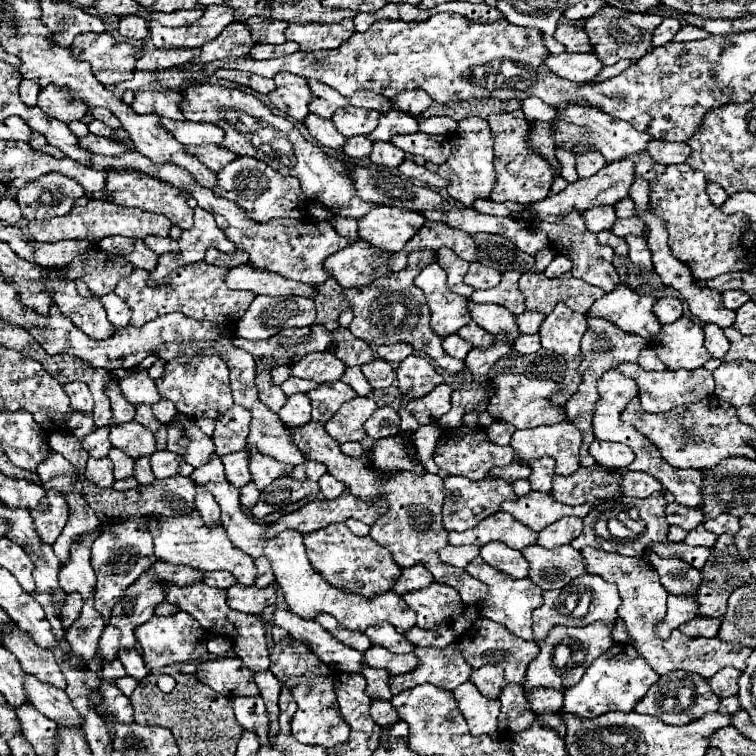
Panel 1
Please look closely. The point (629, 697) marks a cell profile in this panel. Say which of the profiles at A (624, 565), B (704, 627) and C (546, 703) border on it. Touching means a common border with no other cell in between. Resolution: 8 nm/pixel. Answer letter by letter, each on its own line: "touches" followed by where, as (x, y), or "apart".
A: touches (646, 661)
B: apart
C: touches (563, 702)

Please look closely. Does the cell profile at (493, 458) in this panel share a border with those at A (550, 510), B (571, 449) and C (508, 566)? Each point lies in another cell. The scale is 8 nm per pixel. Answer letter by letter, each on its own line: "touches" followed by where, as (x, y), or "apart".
A: apart
B: touches (513, 450)
C: apart

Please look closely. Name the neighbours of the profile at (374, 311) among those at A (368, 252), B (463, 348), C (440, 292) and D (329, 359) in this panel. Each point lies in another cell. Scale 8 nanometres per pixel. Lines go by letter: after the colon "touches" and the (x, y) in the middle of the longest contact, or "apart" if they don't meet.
A: touches (369, 282)
B: touches (448, 353)
C: touches (425, 300)
D: apart

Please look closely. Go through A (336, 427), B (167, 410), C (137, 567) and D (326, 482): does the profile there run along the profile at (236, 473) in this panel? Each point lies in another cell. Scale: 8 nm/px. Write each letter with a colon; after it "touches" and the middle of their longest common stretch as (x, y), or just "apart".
A: apart
B: apart
C: apart
D: apart

